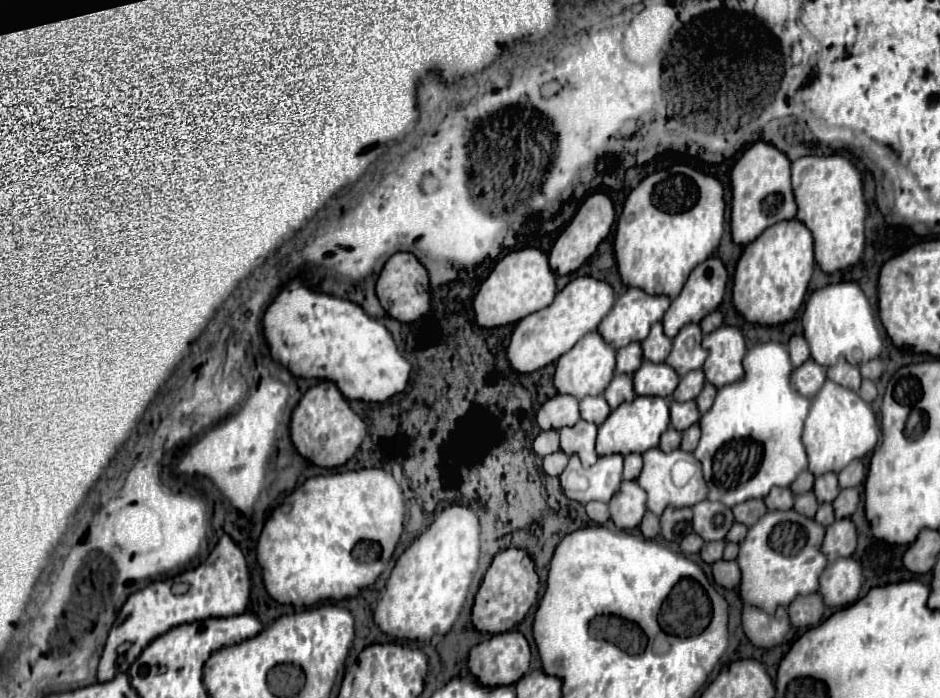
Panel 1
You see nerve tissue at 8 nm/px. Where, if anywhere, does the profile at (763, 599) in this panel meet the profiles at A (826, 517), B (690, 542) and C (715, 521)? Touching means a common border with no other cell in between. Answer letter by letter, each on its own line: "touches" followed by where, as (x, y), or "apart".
A: touches (819, 523)
B: apart
C: apart

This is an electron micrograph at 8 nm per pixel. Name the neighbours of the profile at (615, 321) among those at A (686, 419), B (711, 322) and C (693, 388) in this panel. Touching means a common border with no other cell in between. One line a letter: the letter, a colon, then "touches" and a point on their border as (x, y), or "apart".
A: apart
B: apart
C: apart

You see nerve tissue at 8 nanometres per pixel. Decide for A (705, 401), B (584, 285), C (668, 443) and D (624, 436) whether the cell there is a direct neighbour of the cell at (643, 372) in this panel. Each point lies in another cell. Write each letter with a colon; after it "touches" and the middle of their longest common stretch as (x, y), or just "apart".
A: apart
B: apart
C: apart
D: touches (653, 395)

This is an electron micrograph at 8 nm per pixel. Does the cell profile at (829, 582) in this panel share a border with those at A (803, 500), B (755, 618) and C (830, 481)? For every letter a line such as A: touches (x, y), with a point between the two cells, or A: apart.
A: apart
B: apart
C: apart

